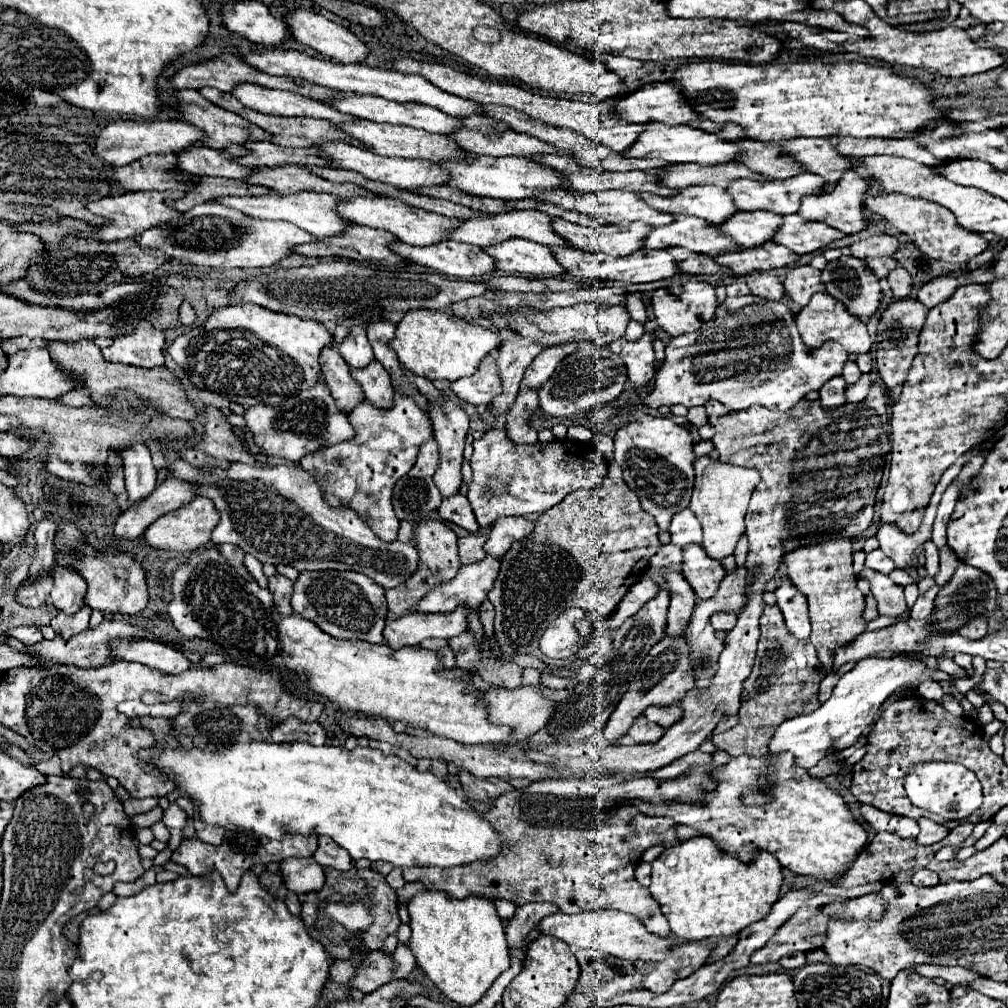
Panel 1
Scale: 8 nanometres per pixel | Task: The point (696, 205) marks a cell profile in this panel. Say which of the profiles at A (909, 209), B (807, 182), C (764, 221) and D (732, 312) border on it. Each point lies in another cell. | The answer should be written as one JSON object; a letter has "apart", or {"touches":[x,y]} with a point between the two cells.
{"A":"apart","B":{"touches":[733,198]},"C":{"touches":[728,219]},"D":"apart"}

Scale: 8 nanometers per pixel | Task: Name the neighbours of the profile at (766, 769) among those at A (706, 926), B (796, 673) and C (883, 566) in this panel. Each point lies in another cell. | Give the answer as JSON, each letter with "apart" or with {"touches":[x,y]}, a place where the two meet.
{"A":{"touches":[741,860]},"B":{"touches":[750,755]},"C":"apart"}

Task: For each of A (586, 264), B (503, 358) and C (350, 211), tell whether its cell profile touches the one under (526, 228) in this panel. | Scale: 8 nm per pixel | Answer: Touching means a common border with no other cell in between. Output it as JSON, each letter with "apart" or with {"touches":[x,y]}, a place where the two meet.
{"A":{"touches":[561,246]},"B":"apart","C":{"touches":[453,230]}}

